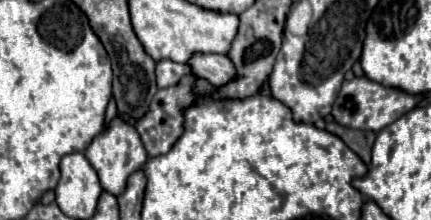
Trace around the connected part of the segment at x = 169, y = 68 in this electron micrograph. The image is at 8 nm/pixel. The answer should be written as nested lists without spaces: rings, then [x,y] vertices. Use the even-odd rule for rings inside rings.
[[[160,60],[156,64],[156,84],[158,84],[158,88],[166,88],[166,86],[178,84],[178,80],[184,74],[190,74],[190,68],[184,66],[184,64],[170,62],[170,60]]]

